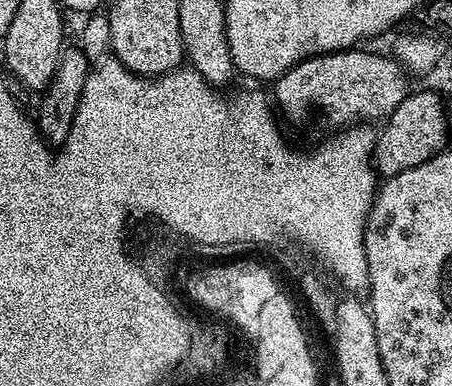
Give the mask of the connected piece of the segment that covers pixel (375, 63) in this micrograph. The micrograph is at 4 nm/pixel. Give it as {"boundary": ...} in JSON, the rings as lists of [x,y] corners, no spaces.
{"boundary":[[[367,48],[306,58],[274,79],[273,102],[278,113],[291,122],[309,117],[314,110],[348,110],[351,114],[376,114],[380,120],[386,119],[406,100],[409,74],[394,57],[386,58],[383,54],[363,49]]]}

